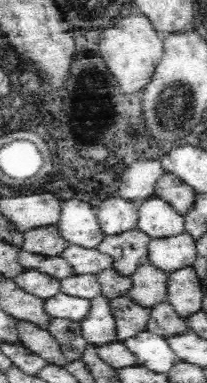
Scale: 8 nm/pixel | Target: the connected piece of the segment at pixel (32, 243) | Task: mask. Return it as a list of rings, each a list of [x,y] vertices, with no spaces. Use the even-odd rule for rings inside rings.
[[[41,226],[24,233],[22,250],[41,256],[59,256],[69,244],[65,241],[57,226]]]

